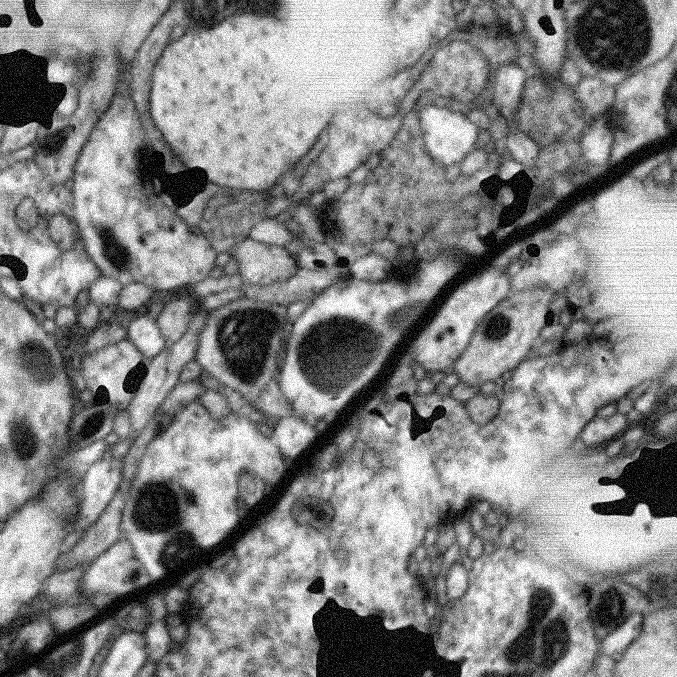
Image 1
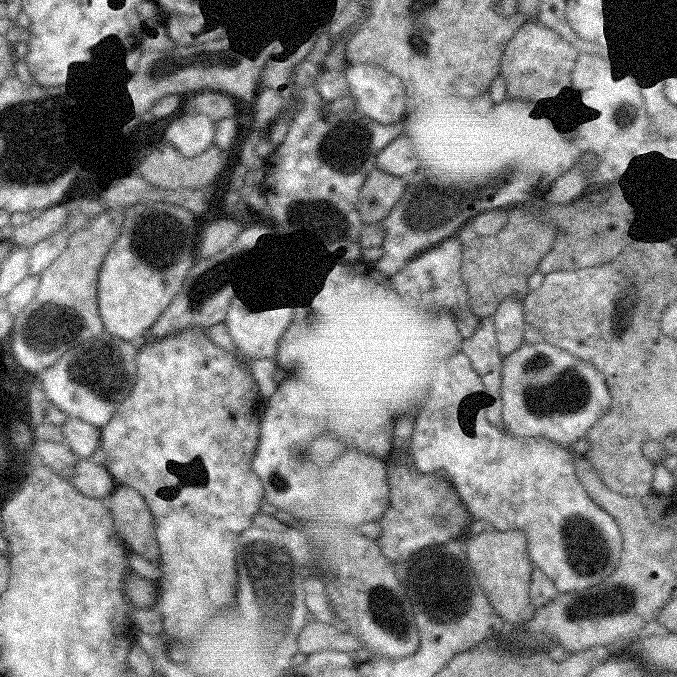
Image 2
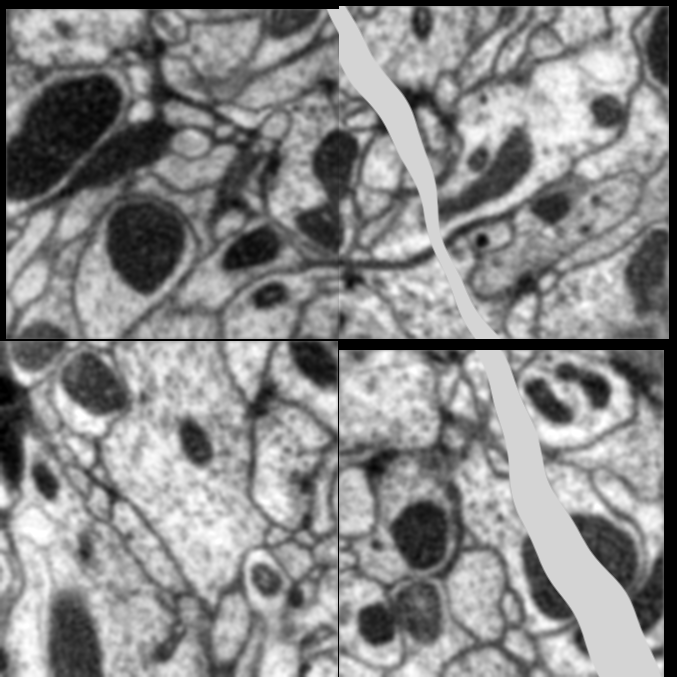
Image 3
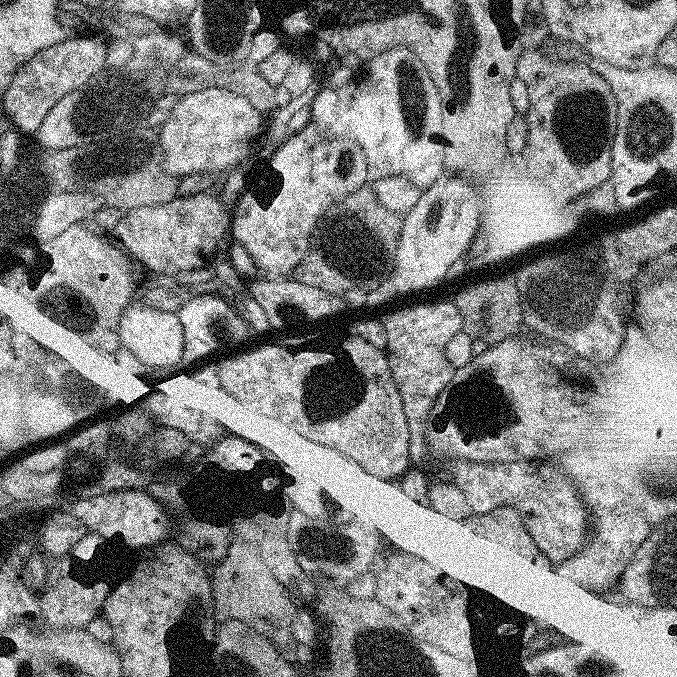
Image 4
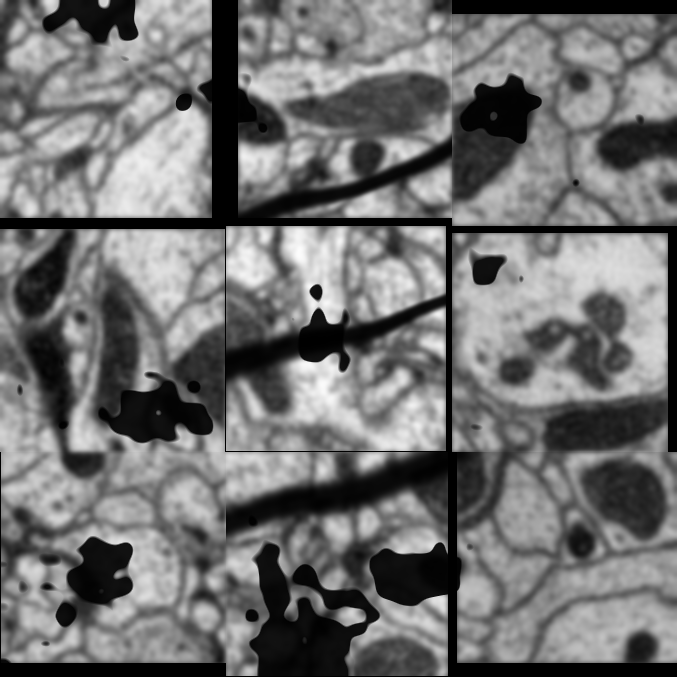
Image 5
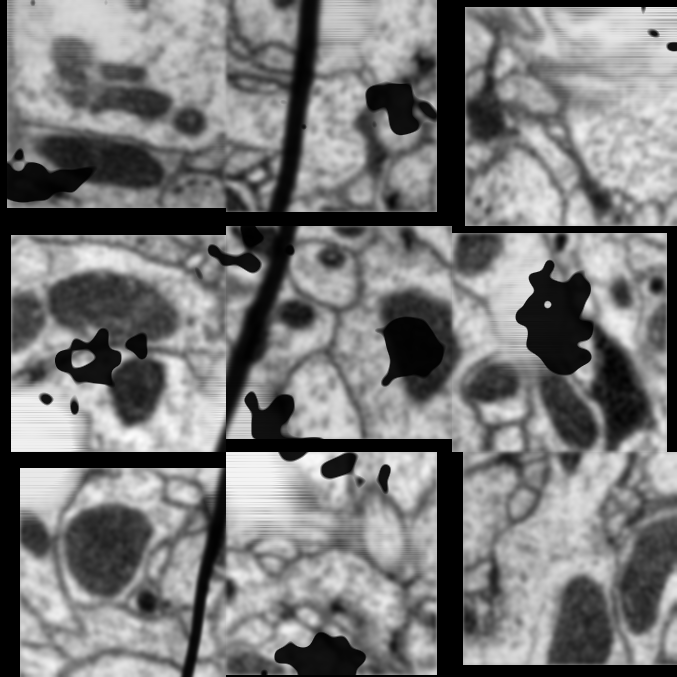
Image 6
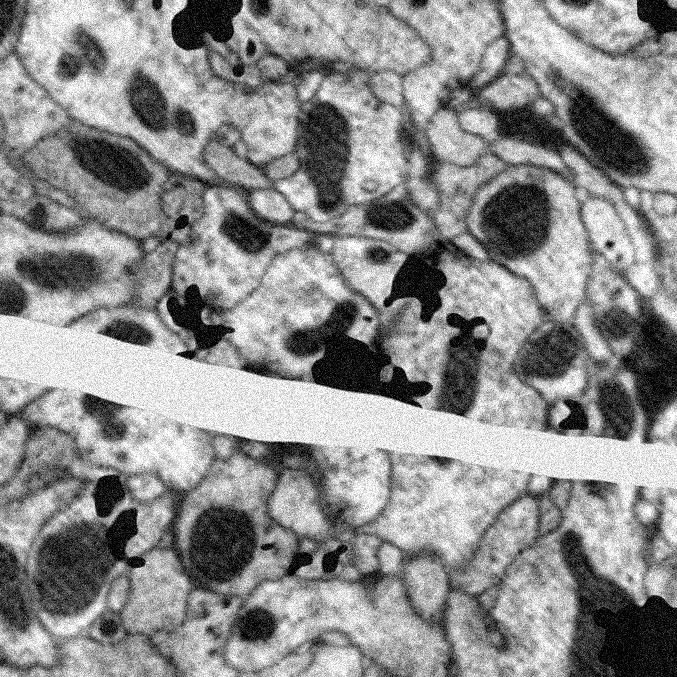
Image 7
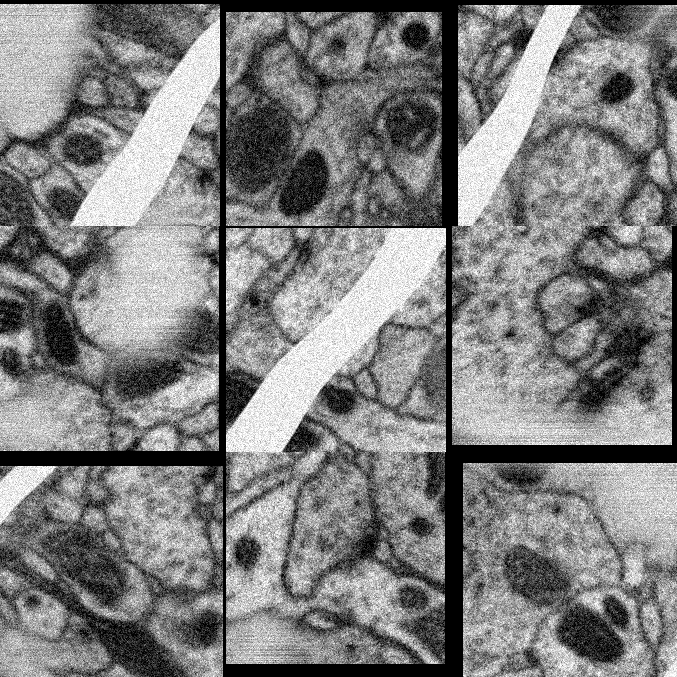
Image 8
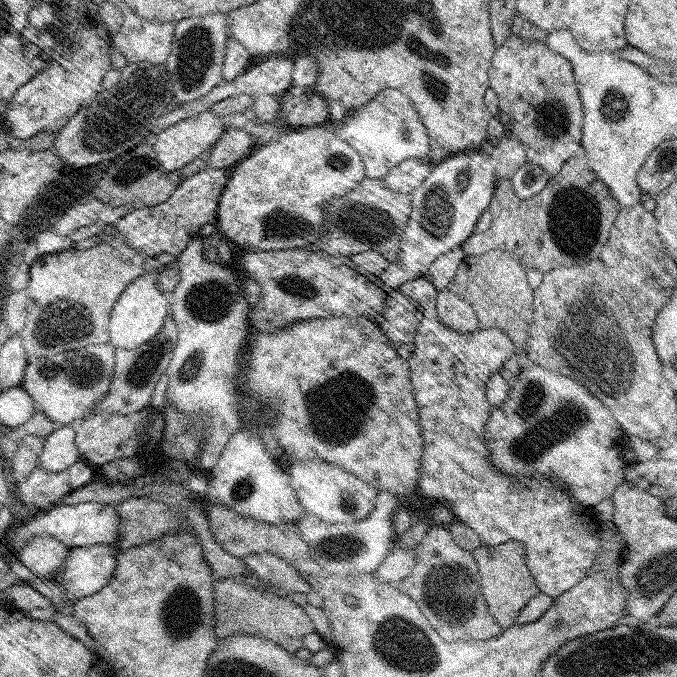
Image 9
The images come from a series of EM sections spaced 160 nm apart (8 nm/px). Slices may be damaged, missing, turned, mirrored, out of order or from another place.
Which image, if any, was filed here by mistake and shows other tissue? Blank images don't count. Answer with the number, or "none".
1

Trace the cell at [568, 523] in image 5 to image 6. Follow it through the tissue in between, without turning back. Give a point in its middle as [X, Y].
[145, 602]

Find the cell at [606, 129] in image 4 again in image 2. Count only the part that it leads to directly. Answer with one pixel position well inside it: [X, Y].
[538, 65]

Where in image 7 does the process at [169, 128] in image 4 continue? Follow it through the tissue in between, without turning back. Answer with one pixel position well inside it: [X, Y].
[482, 122]

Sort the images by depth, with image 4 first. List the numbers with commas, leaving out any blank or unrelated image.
4, 9, 8, 2, 3, 7, 6, 5

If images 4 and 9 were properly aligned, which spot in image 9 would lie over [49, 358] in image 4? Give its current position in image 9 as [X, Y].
[53, 341]

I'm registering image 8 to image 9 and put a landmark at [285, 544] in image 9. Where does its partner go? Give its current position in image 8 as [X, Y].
[393, 97]

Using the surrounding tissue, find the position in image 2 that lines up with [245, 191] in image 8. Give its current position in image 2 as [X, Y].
[450, 623]

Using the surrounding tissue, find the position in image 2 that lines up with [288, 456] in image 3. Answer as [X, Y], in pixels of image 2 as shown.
[309, 428]

